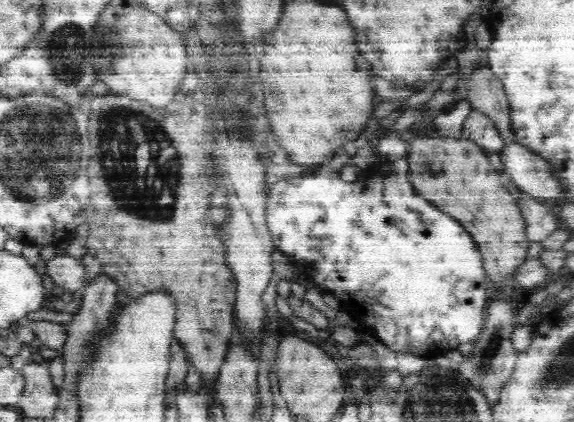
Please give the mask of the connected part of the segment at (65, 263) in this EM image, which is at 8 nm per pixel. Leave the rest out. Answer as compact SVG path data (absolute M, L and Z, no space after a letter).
M56 254L55 257L45 262L45 266L46 274L51 277L55 285L62 287L64 291L85 287L86 270L81 257Z

